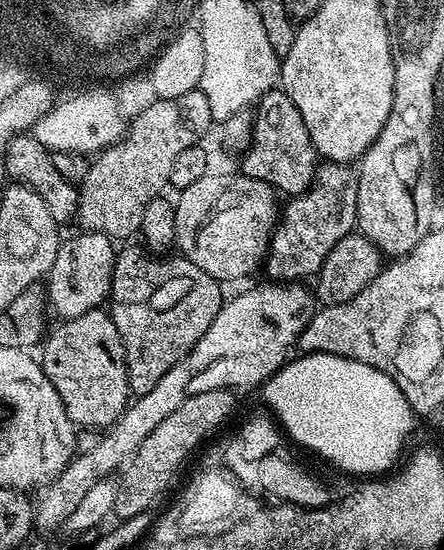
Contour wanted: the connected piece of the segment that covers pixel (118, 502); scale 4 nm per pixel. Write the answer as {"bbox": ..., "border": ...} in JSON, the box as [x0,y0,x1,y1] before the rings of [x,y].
{"bbox":[113,388,235,518],"border":[[[225,388],[206,389],[203,393],[191,393],[181,403],[181,407],[177,407],[177,411],[173,411],[173,415],[169,415],[169,419],[157,423],[155,430],[139,444],[139,448],[134,450],[133,456],[126,462],[128,465],[127,470],[123,473],[123,486],[117,489],[113,506],[114,512],[120,513],[120,518],[133,517],[151,509],[150,505],[162,495],[163,488],[170,483],[171,476],[179,469],[179,464],[230,415],[231,408],[235,405],[235,395],[232,390]]]}

